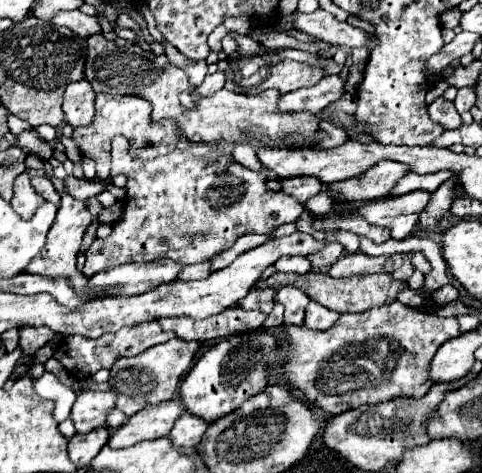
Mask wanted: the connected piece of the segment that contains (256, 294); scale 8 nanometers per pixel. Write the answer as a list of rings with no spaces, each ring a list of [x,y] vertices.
[[[251,288],[249,294],[239,302],[239,306],[243,310],[259,310],[259,312],[269,314],[273,310],[273,302],[275,302],[275,290],[273,288],[265,288],[265,290]]]

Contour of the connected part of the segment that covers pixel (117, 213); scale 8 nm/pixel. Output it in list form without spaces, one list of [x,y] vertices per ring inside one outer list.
[[[118,200],[112,206],[103,208],[99,214],[99,222],[104,224],[114,224],[118,222],[123,214],[124,202]]]

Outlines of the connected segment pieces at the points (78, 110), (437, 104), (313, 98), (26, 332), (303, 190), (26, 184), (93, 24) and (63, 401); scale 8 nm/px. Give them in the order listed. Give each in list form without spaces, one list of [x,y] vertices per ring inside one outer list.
[[[83,78],[67,86],[63,96],[63,112],[65,112],[65,122],[71,124],[73,128],[91,124],[95,112],[95,92],[89,80]]]
[[[437,98],[433,104],[429,104],[429,114],[431,114],[431,120],[443,124],[443,128],[447,130],[455,130],[461,126],[461,116],[455,110],[455,104],[445,98]]]
[[[339,74],[325,76],[319,84],[311,88],[299,88],[295,92],[283,94],[279,100],[279,110],[291,112],[321,112],[345,94],[345,82]]]
[[[21,328],[21,348],[25,354],[33,356],[39,348],[43,348],[55,334],[49,328]]]
[[[297,176],[297,178],[287,178],[287,180],[281,180],[283,184],[283,192],[297,198],[301,204],[305,200],[309,200],[311,196],[319,194],[321,188],[323,188],[323,182],[315,176]]]
[[[23,172],[15,178],[15,186],[13,186],[13,200],[11,200],[11,206],[15,208],[15,212],[23,218],[23,220],[29,220],[33,218],[35,210],[43,204],[43,198],[31,188],[31,182],[29,182],[29,176]]]
[[[71,10],[71,12],[59,12],[57,16],[51,18],[51,24],[55,26],[67,26],[71,28],[75,34],[89,38],[97,32],[101,32],[101,26],[97,22],[97,18],[91,18],[87,14],[83,14],[81,10]]]
[[[43,372],[43,376],[33,382],[33,388],[41,398],[55,402],[55,420],[57,422],[61,422],[69,416],[71,406],[75,402],[75,394],[71,392],[69,386],[59,382],[59,378],[55,374]]]

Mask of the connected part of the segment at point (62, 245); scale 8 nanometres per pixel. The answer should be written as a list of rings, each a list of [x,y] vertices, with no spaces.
[[[69,194],[61,196],[61,206],[57,210],[57,218],[47,234],[47,242],[43,246],[43,252],[39,252],[39,256],[35,256],[35,260],[31,260],[31,264],[27,266],[29,274],[41,274],[41,276],[67,276],[67,280],[71,280],[71,284],[75,284],[75,288],[89,296],[87,292],[87,278],[77,270],[75,262],[77,262],[77,252],[83,240],[83,234],[87,230],[87,226],[95,220],[95,216],[89,212],[85,202],[75,200]]]

